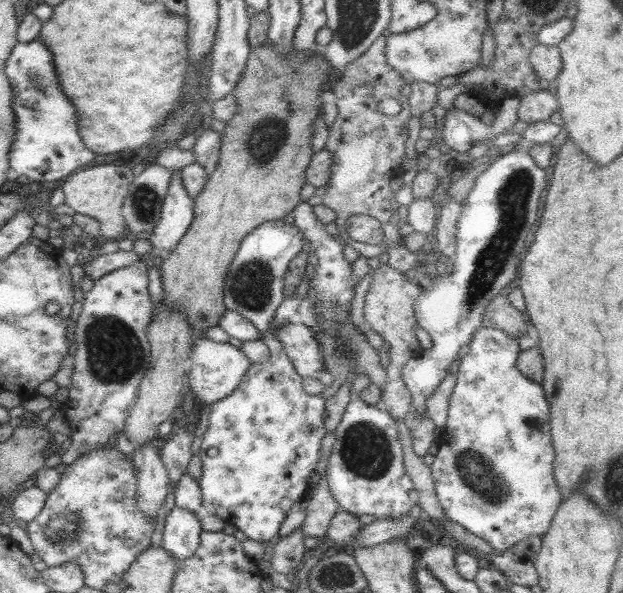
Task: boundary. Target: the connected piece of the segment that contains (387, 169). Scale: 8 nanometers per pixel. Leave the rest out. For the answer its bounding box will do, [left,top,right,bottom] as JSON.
[321,36,412,257]

